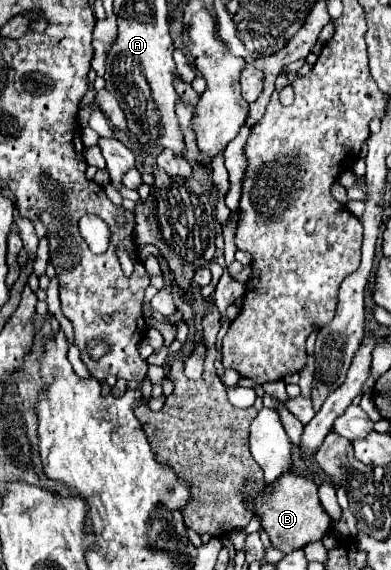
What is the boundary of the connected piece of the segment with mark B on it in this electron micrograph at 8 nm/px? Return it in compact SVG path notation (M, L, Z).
M286 472L272 484L264 484L264 488L248 502L252 504L252 514L260 518L262 530L270 536L272 546L284 554L304 548L308 542L322 540L330 528L330 518L318 500L318 486L294 472Z

